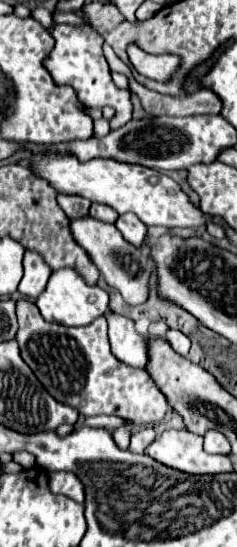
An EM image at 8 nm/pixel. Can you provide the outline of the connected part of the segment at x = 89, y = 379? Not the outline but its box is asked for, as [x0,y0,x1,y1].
[17,299,169,449]

